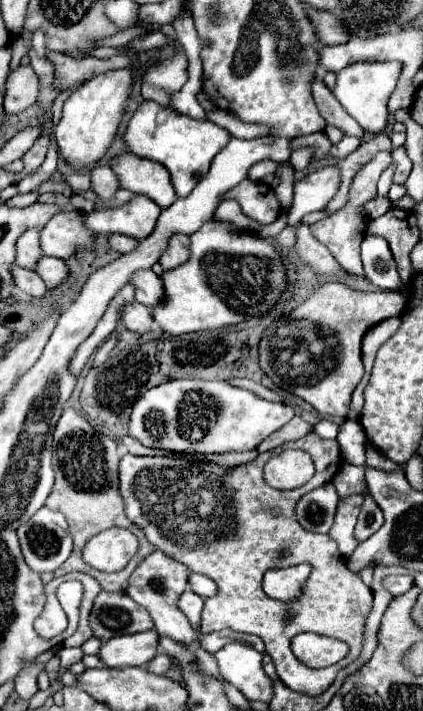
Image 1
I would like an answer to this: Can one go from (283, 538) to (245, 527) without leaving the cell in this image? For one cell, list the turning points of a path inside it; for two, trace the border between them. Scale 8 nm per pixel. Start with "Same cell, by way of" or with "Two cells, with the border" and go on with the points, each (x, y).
Same cell, by way of (280, 522)

